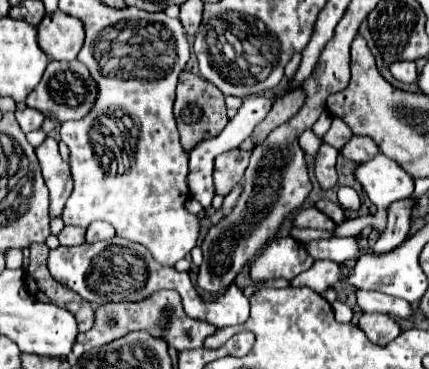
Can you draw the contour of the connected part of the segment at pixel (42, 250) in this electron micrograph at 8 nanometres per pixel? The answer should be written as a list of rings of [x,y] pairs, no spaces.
[[[37,243],[29,247],[31,263],[25,271],[25,285],[33,299],[59,305],[73,313],[77,319],[79,331],[87,331],[93,325],[93,307],[79,293],[73,293],[69,287],[53,281],[47,269],[47,253],[49,247],[45,243]]]

